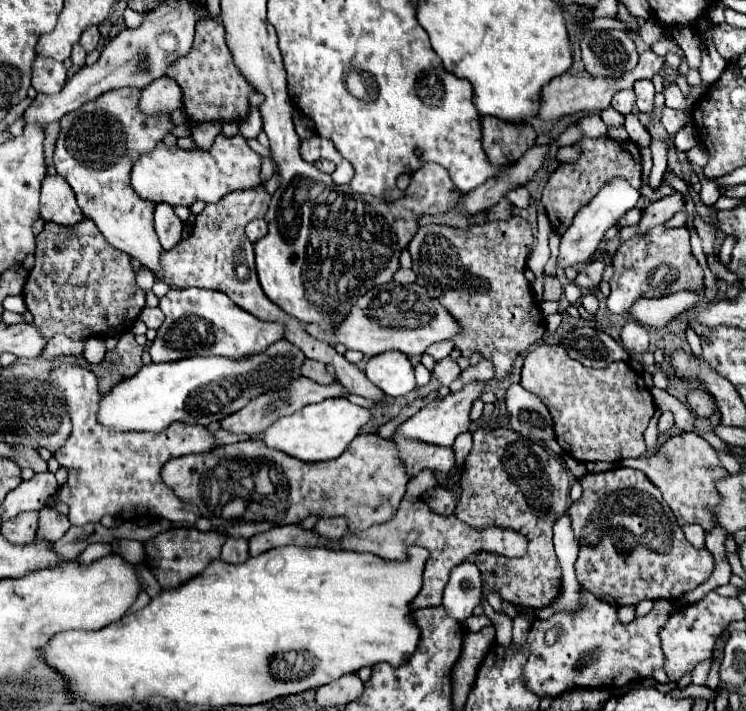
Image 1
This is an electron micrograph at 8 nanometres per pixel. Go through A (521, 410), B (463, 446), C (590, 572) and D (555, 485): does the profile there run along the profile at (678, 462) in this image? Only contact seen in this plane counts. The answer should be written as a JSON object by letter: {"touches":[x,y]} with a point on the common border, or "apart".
{"A":"apart","B":"apart","C":{"touches":[657,488]},"D":"apart"}

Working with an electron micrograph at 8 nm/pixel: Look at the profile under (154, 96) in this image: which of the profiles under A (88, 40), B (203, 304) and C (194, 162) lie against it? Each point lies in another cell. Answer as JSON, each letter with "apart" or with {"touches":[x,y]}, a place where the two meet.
{"A":"apart","B":"apart","C":"apart"}

